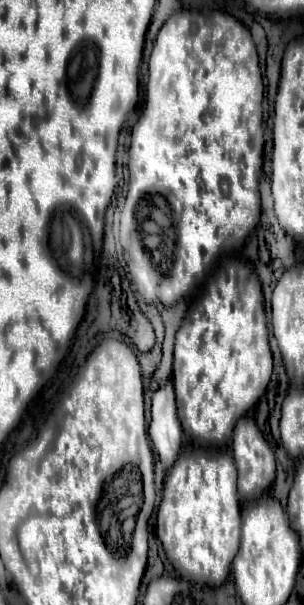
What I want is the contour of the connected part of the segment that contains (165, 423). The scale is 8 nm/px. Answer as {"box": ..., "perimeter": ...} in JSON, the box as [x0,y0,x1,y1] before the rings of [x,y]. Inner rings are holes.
{"box":[149,380,183,470],"perimeter":[[[167,380],[153,396],[149,438],[159,460],[169,470],[179,456],[183,440],[183,430],[175,414],[175,390],[171,380]]]}

